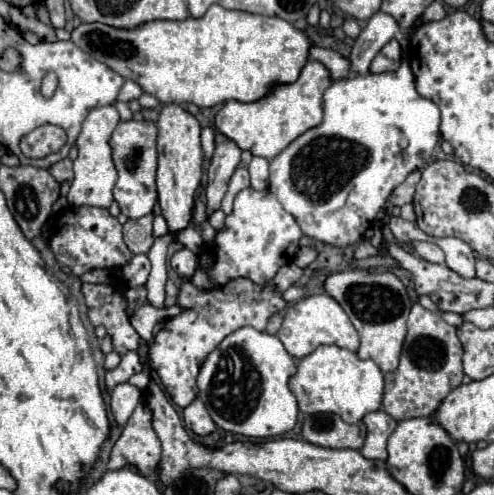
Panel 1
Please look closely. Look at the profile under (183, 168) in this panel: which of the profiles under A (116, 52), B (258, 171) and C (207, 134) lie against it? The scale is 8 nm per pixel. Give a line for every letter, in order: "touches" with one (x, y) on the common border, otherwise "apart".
A: touches (172, 103)
B: apart
C: touches (201, 146)

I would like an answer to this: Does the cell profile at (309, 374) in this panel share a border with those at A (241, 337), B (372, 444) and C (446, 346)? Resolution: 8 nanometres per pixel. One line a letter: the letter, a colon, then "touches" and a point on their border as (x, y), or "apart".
A: touches (292, 390)
B: touches (370, 412)
C: touches (384, 390)

